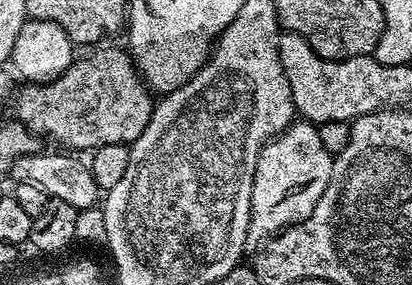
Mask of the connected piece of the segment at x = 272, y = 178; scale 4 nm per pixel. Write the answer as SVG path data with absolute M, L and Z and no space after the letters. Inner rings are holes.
M304 118L270 140L259 154L251 186L250 241L264 242L292 224L308 220L319 198L323 198L323 190L327 190L331 182L334 159L319 139L317 125Z

